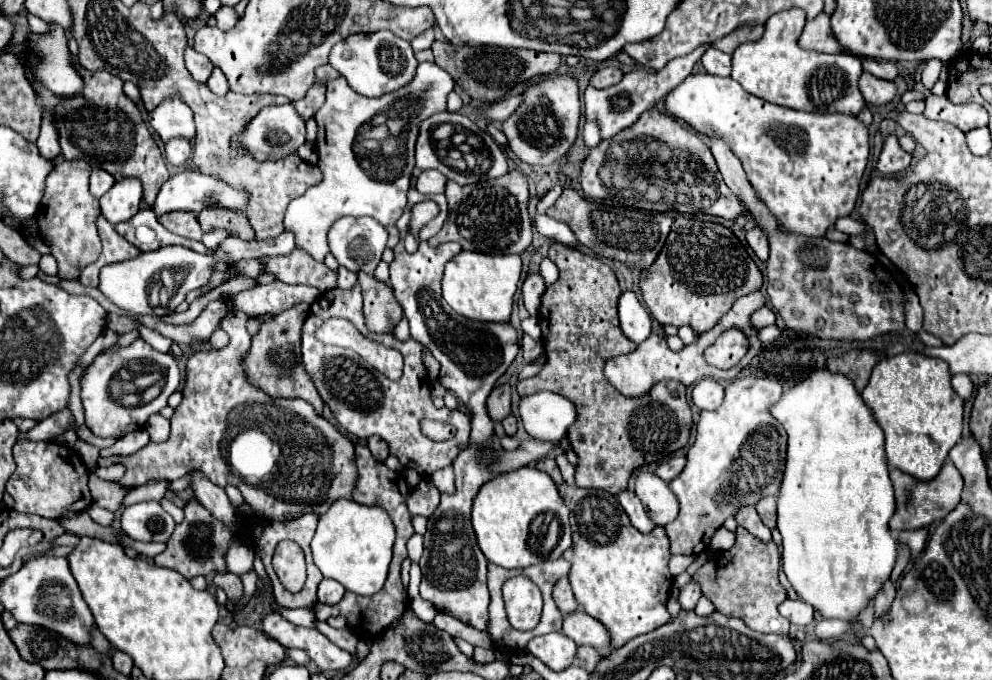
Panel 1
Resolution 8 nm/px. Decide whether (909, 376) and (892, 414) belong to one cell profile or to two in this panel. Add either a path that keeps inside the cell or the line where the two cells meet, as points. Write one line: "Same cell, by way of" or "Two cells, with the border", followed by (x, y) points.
Same cell, by way of (893, 388)

